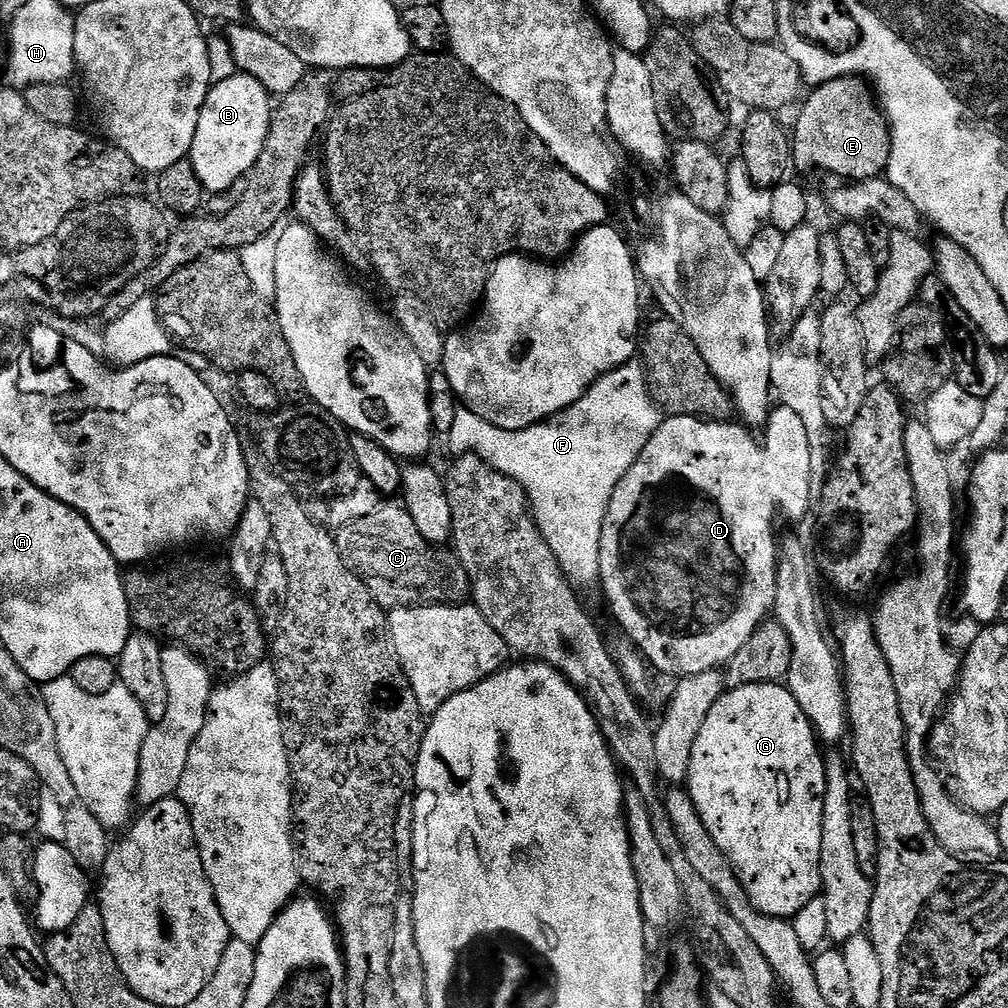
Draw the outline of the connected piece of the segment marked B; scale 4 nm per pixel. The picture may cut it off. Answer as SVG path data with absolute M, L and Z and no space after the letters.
M237 74L213 83L208 90L206 102L202 106L202 114L198 118L198 130L194 134L190 153L192 165L200 175L205 193L228 192L240 179L241 183L251 173L268 141L268 135L272 129L273 111L274 97L268 92L266 86L262 86L262 82L258 82L258 78Z

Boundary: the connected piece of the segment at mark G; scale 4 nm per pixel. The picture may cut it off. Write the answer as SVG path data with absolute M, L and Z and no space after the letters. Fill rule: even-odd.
M783 683L742 685L740 688L728 688L714 702L710 714L706 714L706 722L702 722L702 730L698 730L698 742L694 742L694 754L690 754L690 770L686 781L686 791L694 802L702 822L706 822L706 830L710 830L710 838L718 842L722 854L732 863L732 871L740 879L750 902L762 914L781 918L794 918L806 902L817 899L822 892L822 874L820 859L822 858L822 814L824 813L824 795L826 794L826 774L824 773L823 755L816 756L818 737L811 722L806 718L802 706L794 698L794 694Z

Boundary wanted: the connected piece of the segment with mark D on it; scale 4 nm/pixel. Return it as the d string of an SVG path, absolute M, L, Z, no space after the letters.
M783 406L773 407L764 432L764 444L759 444L754 437L748 432L749 429L740 422L717 422L714 420L699 420L693 416L668 416L663 422L656 427L655 434L650 438L650 442L646 442L646 446L642 450L642 454L634 462L634 466L630 466L630 470L622 478L622 482L618 482L618 486L614 490L614 494L610 498L610 506L606 510L606 518L602 526L602 542L600 543L600 579L599 587L604 587L604 596L608 599L608 604L612 607L612 616L618 623L624 627L624 632L629 636L631 643L635 645L641 656L648 661L653 669L656 668L660 672L665 672L671 678L679 678L682 676L693 676L694 674L702 674L703 672L715 672L723 669L730 660L734 658L739 651L749 642L751 635L760 628L760 625L767 621L773 615L776 607L776 561L778 559L778 535L776 536L776 511L781 508L786 515L792 520L800 520L808 512L808 507L813 507L814 493L812 491L812 475L810 474L810 442L806 434L806 426L802 426L802 422L798 418L798 414L794 414L794 410Z

